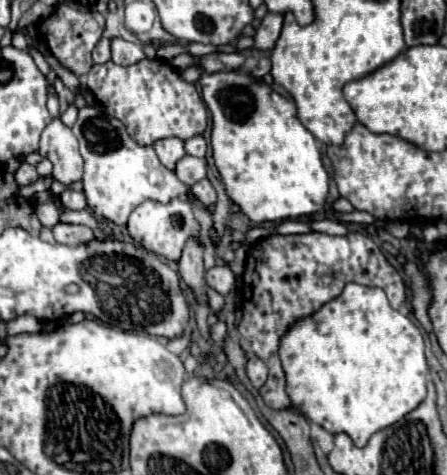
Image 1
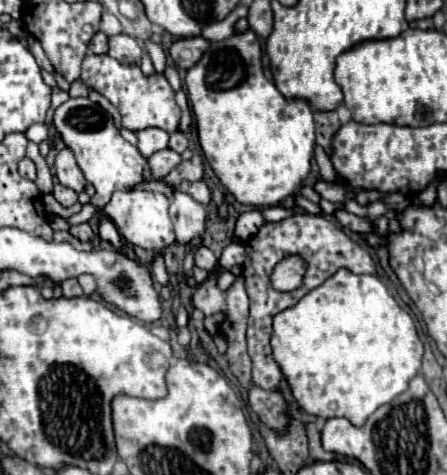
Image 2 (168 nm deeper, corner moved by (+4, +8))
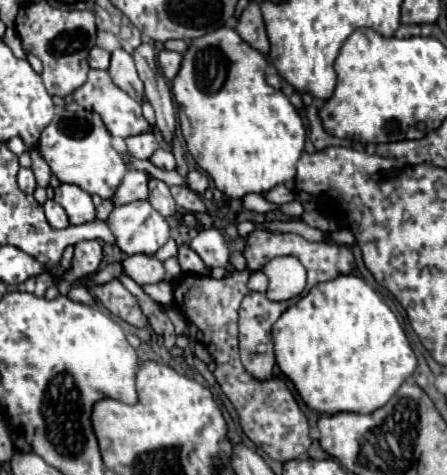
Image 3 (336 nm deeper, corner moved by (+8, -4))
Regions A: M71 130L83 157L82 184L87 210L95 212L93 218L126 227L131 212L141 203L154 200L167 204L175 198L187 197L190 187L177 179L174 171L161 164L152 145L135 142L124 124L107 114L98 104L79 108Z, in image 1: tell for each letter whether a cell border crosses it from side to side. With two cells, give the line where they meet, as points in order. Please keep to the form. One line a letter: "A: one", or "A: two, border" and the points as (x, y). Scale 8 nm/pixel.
A: one

